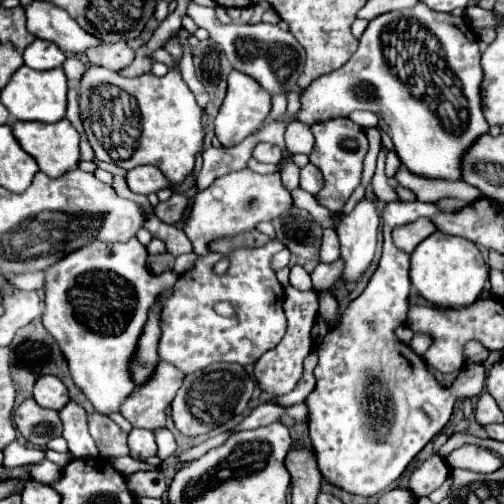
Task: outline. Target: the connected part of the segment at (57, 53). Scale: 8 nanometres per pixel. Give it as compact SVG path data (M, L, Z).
M36 39L34 43L30 43L24 51L24 63L30 69L36 71L48 71L48 69L56 69L66 61L66 55L58 49L58 45L50 43L50 41L42 41Z

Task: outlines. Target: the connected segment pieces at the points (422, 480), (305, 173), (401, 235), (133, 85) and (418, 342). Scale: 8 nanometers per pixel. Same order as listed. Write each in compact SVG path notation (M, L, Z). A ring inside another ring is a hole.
M432 455L410 475L408 487L410 487L410 491L414 493L416 499L426 497L444 483L448 473L450 473L450 469L446 469L446 461L438 455Z
M312 163L300 169L300 187L312 195L316 195L318 189L322 189L322 173Z
M422 217L406 227L398 227L394 229L394 245L406 253L412 253L416 249L418 243L422 243L428 235L432 235L434 231L438 231L438 227L434 225L434 221L430 221L430 217Z
M88 67L80 81L80 113L86 137L100 161L116 163L122 169L132 169L138 165L154 165L168 179L170 187L182 185L186 175L192 173L196 155L202 151L202 113L204 109L196 103L194 95L186 87L180 75L180 67L170 67L164 77L142 75L136 79L124 79L118 73L102 67Z
M418 333L418 335L414 335L414 339L410 341L410 347L412 347L414 353L422 355L422 353L430 347L430 341L432 341L432 339L430 339L428 335L420 335L420 333Z

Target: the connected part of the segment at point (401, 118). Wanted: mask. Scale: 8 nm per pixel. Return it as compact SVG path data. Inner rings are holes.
M422 1L414 9L390 11L368 23L356 53L340 69L318 77L302 93L300 121L314 125L332 117L348 117L356 109L368 109L378 115L378 125L392 137L400 161L410 173L426 179L460 181L462 157L478 137L488 133L488 123L482 115L480 97L480 49L478 37L464 17L452 17L428 9Z

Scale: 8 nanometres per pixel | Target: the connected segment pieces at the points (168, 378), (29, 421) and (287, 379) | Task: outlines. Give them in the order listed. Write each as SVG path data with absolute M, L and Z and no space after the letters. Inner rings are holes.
M160 361L150 375L150 379L142 385L134 387L134 393L122 403L122 417L132 423L132 427L158 429L166 425L164 409L172 403L174 393L182 385L184 373Z
M26 399L20 403L20 407L12 413L14 425L20 431L20 435L34 443L36 447L46 447L46 443L62 433L62 423L58 419L58 413L52 409L40 407L34 399Z
M286 287L286 297L284 297L284 313L288 319L288 329L284 339L278 343L276 349L266 351L254 365L254 377L258 381L258 387L264 393L270 395L286 395L290 393L296 383L300 381L304 369L302 369L302 361L312 353L314 349L314 339L312 339L312 327L316 323L318 317L318 291L310 289L310 291L298 291L294 287Z

